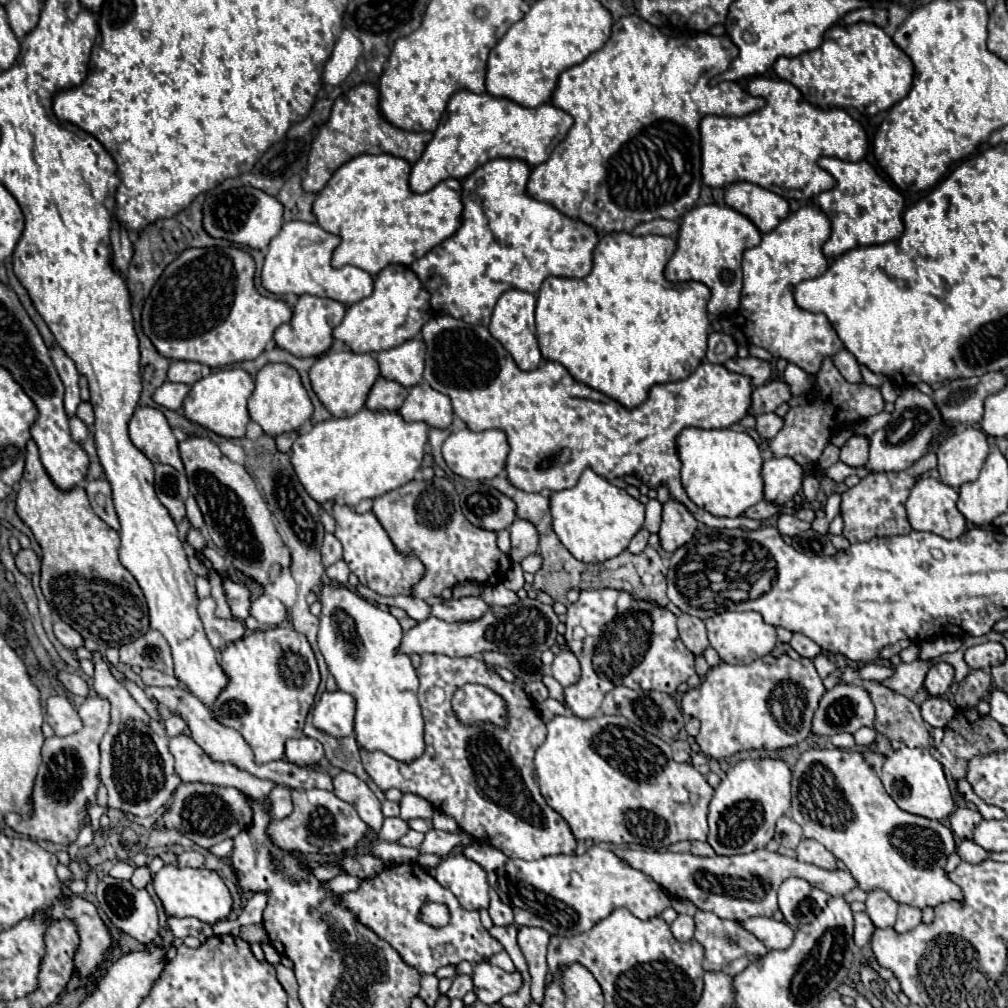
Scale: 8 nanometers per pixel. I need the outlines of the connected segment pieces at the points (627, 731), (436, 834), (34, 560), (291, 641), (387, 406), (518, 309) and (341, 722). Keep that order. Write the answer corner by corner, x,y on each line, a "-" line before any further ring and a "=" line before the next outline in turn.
558,715
546,727
548,737
536,751
540,791
546,803
564,817
576,839
616,845
638,843
652,849
662,849
684,839
706,841
706,815
714,789
694,765
676,763
666,741
652,733
646,733
622,715
600,715
592,719
=
430,829
420,845
420,853
432,853
432,855
448,855
454,845
458,843
468,843
470,837
466,833
444,833
438,829
=
22,549
18,555
16,555
16,567
22,575
32,575
32,573
38,573
40,571
40,561
38,557
34,555
32,549
=
274,627
254,631
222,651
222,667
228,673
228,685
210,707
214,717
234,727
256,755
256,763
282,759
284,741
302,737
304,719
314,703
320,683
316,657
306,637
292,627
=
378,379
374,383
374,387
368,393
366,399
366,409
370,411
398,411
400,405
404,403
404,397
408,395
408,389
394,383
394,381
386,381
386,379
=
510,289
510,291
504,291
494,307
494,313
492,313
492,321
488,325
490,333
494,339
498,339
504,349
512,355
512,359
516,361
516,365
522,369
522,371
530,371
530,369
536,369
542,361
542,355
540,355
540,349
538,349
538,343
536,343
536,327
534,327
534,305
536,305
536,297
532,293
526,293
526,291
520,291
520,289
=
322,693
312,711
312,725
336,739
354,733
354,709
356,703
348,693

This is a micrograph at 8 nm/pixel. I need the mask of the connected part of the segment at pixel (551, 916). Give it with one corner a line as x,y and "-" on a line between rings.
592,845
580,857
548,855
538,861
510,859
496,873
500,883
496,893
512,907
516,925
540,927
550,935
572,937
584,933
618,907
626,907
642,921
658,917
670,907
670,895
662,885
598,845

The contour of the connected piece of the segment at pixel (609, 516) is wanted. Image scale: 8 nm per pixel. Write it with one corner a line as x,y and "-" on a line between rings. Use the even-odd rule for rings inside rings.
590,469
574,487
550,495
550,513
552,529
562,545
584,563
604,563
620,555
644,523
644,505

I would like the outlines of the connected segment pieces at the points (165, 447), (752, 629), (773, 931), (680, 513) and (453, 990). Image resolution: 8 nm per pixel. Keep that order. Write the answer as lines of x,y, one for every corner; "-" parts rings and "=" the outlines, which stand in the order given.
138,407
130,419
130,439
152,463
164,463
184,471
178,441
160,409
=
756,611
718,613
710,619
706,619
706,629
708,629
708,641
718,651
720,659
726,663
732,663
732,665
752,663
754,659
768,655
776,645
776,629
772,625
766,625
762,621
760,613
756,613
=
756,917
742,923
752,935
756,935
768,949
788,949
794,941
794,931
782,921
774,921
768,917
=
668,499
668,503
664,503
662,525
658,531
662,549
676,551
678,547
682,547
692,539
694,531
696,531
696,519
688,513
688,509
684,509
684,505
680,505
678,501
=
456,975
454,977
454,983
448,991
448,997
450,999
456,999
456,997
464,997
468,991
472,991
474,983
472,983
472,975

